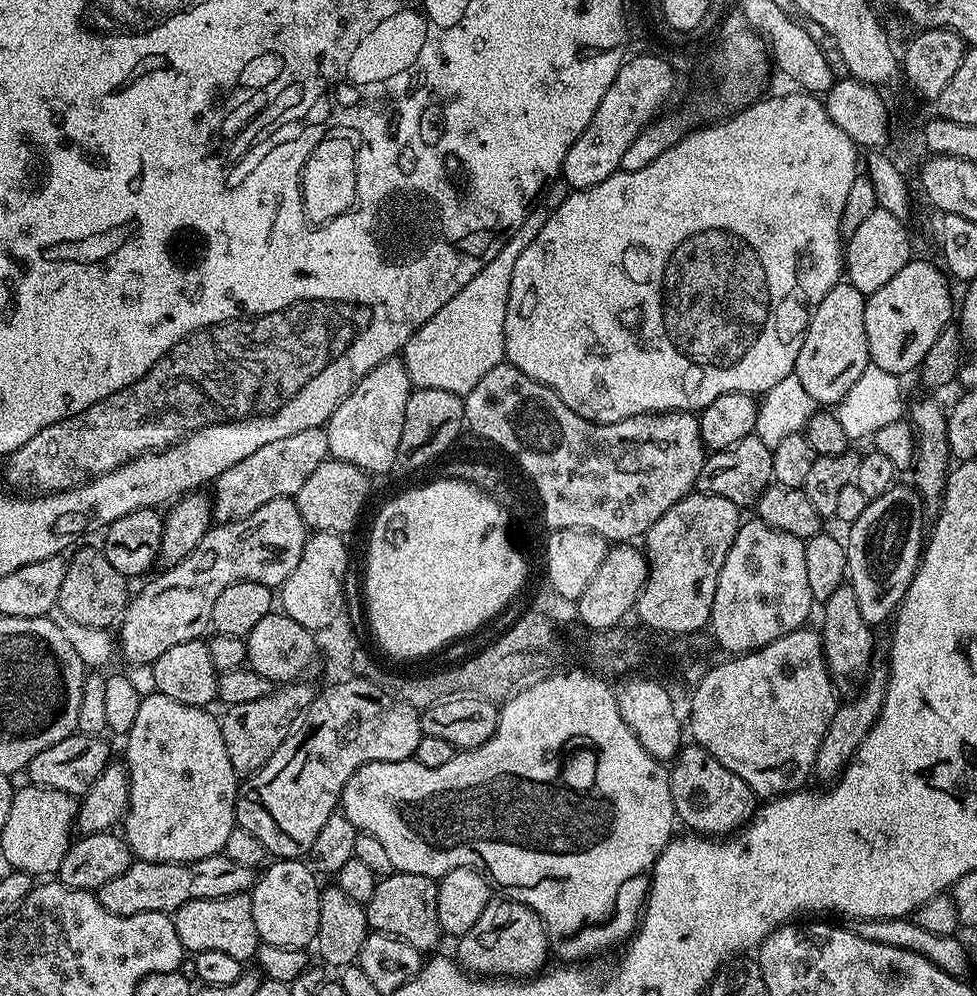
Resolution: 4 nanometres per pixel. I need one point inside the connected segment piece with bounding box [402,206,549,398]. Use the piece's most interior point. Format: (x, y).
(465, 340)

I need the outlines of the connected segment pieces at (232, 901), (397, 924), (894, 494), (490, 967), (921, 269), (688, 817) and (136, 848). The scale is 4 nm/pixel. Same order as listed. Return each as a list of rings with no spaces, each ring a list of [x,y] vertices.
[[[248,894],[186,902],[186,906],[182,906],[174,914],[174,919],[178,938],[182,942],[185,953],[188,954],[222,950],[222,954],[230,954],[230,958],[248,962],[255,957],[262,943],[258,926],[254,926],[252,898]]]
[[[393,871],[392,875],[377,879],[374,895],[366,906],[368,926],[373,932],[390,934],[410,942],[421,954],[431,953],[442,941],[440,923],[438,922],[437,881],[431,876],[406,874]]]
[[[907,483],[893,484],[886,494],[868,501],[866,510],[847,529],[848,553],[847,583],[852,585],[858,597],[862,618],[873,626],[883,620],[891,621],[904,600],[906,590],[920,566],[920,558],[926,543],[924,511],[926,505]]]
[[[493,898],[482,910],[482,918],[470,926],[465,936],[459,937],[458,944],[459,963],[481,978],[531,978],[549,963],[550,937],[544,931],[544,923],[528,905],[507,898]]]
[[[913,258],[909,260],[882,290],[873,292],[864,301],[864,313],[866,314],[866,342],[868,343],[868,358],[875,367],[886,370],[890,374],[903,377],[904,372],[915,373],[934,345],[938,336],[945,327],[951,325],[954,320],[954,304],[952,308],[952,292],[948,289],[949,277],[943,267],[931,264],[928,260]]]
[[[688,742],[681,747],[675,760],[671,761],[668,781],[676,819],[693,833],[709,838],[727,837],[743,828],[758,811],[756,793],[738,778],[738,774],[726,770],[726,766],[722,766],[722,762],[701,744]]]
[[[157,691],[151,692],[149,696],[141,699],[138,706],[138,714],[134,718],[134,726],[129,730],[126,737],[128,745],[124,748],[124,756],[128,759],[128,762],[126,761],[126,769],[128,773],[129,798],[127,815],[122,820],[122,827],[124,826],[122,835],[128,841],[128,847],[131,848],[132,855],[137,860],[185,864],[186,862],[201,860],[207,856],[215,856],[223,853],[230,830],[237,827],[236,794],[238,791],[238,774],[230,762],[230,754],[226,754],[226,742],[222,738],[220,721],[215,715],[212,717],[208,711],[207,707],[195,708],[189,704],[178,702],[174,698],[166,698]]]

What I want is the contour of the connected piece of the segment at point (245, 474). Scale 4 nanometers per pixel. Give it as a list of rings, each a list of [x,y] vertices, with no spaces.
[[[324,428],[301,430],[299,434],[278,438],[278,442],[270,442],[254,450],[254,454],[230,466],[230,470],[214,481],[216,496],[211,497],[213,521],[216,524],[229,524],[246,518],[246,514],[254,514],[258,506],[266,506],[266,502],[274,502],[274,498],[296,497],[306,478],[310,478],[310,474],[314,474],[314,470],[318,470],[318,466],[322,466],[327,459],[328,433]]]

